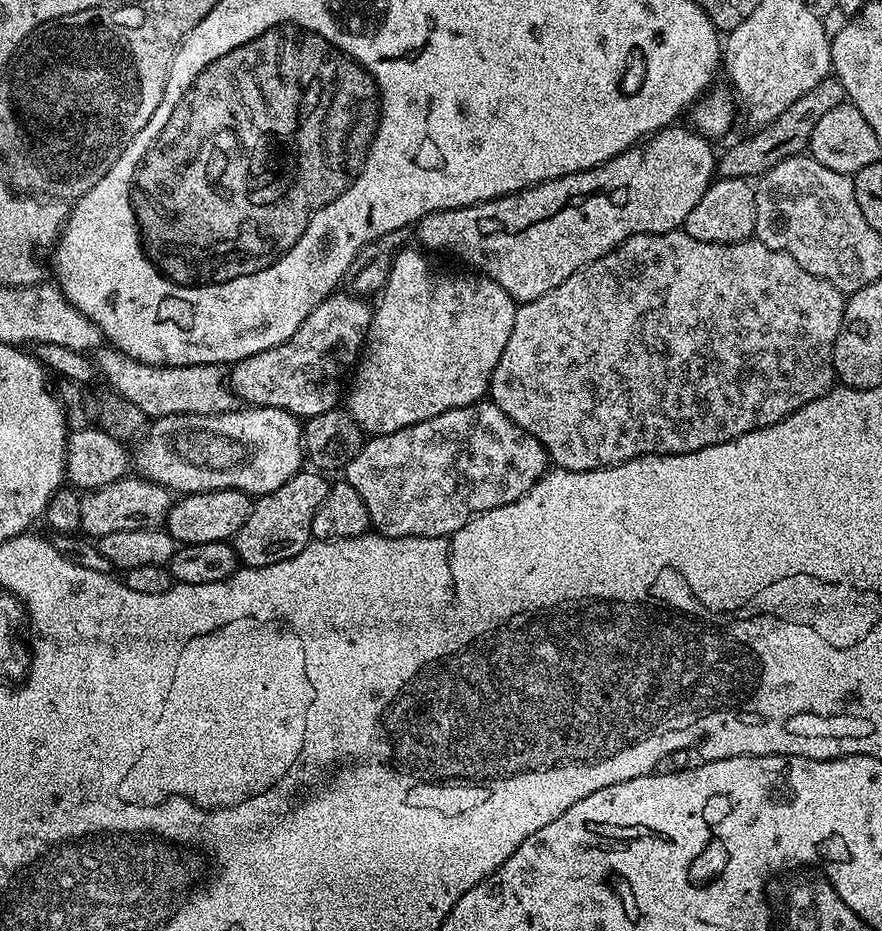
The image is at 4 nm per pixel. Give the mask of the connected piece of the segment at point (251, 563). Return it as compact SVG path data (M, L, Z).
M301 470L290 482L278 486L278 490L259 497L234 537L237 561L246 568L261 568L294 558L294 554L301 552L313 539L314 514L318 514L318 506L322 506L322 498L326 498L329 487L327 475L316 470Z

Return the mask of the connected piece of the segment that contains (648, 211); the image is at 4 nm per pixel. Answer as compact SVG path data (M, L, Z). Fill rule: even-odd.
M666 127L647 140L627 148L613 160L599 164L597 168L566 174L557 180L547 180L532 188L511 192L509 196L497 196L481 204L426 214L418 225L419 247L424 250L445 248L453 252L460 256L462 263L469 264L464 266L498 282L498 286L502 286L502 290L506 290L506 294L510 294L510 298L520 304L542 298L542 294L566 282L570 274L582 270L606 253L613 252L631 236L683 229L690 210L698 206L702 194L706 194L714 179L718 156L715 151L712 153L708 145L711 144L709 137L701 136L691 127L680 127Z

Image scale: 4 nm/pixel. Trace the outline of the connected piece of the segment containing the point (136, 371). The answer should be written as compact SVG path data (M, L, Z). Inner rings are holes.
M104 346L95 353L95 367L99 375L108 379L115 395L134 402L149 418L161 416L189 416L190 414L218 414L231 412L238 401L232 395L226 372L218 364L191 364L190 366L154 366L135 360L111 346Z

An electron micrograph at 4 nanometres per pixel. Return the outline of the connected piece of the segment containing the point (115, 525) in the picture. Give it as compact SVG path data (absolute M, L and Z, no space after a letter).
M127 474L101 488L85 491L80 497L80 532L88 538L119 534L121 530L146 530L161 527L167 521L174 496L169 489L138 474Z

